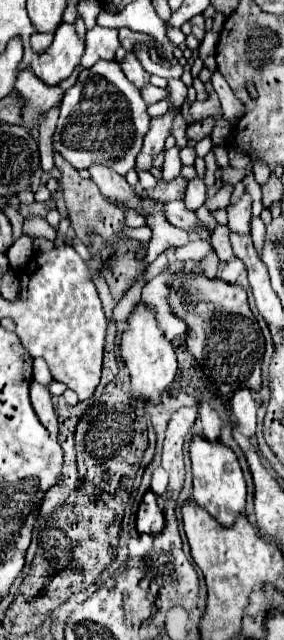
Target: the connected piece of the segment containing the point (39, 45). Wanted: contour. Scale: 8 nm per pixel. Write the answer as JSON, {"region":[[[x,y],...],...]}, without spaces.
{"region":[[[32,34],[30,38],[30,46],[32,52],[44,52],[48,48],[48,44],[52,42],[52,36],[40,36],[40,34]]]}

